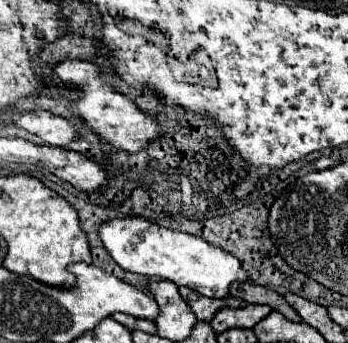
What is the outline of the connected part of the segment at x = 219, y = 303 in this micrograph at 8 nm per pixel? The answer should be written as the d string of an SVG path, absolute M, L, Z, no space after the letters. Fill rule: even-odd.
M180 287L180 295L184 297L184 301L190 305L190 309L194 311L196 319L202 321L202 323L210 323L212 317L224 309L224 307L230 307L230 309L242 309L246 307L246 303L242 299L236 299L236 297L226 297L226 299L206 299L202 295L198 295L194 289L190 287Z

